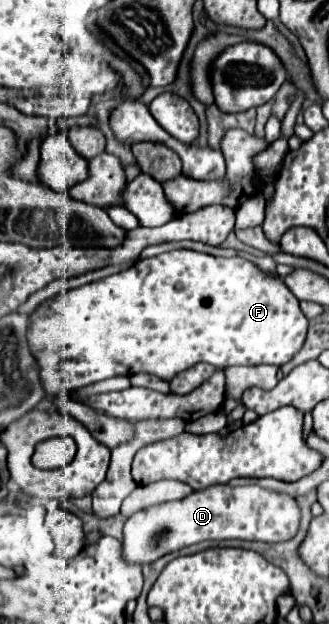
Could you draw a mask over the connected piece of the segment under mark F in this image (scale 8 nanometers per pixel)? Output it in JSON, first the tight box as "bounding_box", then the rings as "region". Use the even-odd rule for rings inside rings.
{"bounding_box":[27,250,307,396],"region":[[[173,250],[167,254],[159,254],[147,260],[139,260],[135,262],[131,268],[107,276],[103,280],[79,286],[75,290],[67,290],[55,298],[51,298],[51,302],[43,302],[29,320],[29,330],[27,330],[27,342],[29,342],[29,350],[31,356],[35,358],[37,366],[39,366],[39,380],[43,390],[53,396],[59,392],[69,392],[69,390],[77,390],[113,376],[131,376],[137,372],[147,372],[147,374],[155,374],[161,380],[171,380],[175,378],[179,372],[199,364],[199,362],[207,362],[213,364],[215,368],[227,368],[227,366],[257,366],[257,364],[273,364],[273,366],[283,366],[287,364],[303,346],[303,340],[307,336],[307,318],[299,308],[299,300],[289,292],[287,286],[283,286],[281,278],[271,278],[265,276],[255,264],[235,256],[235,258],[215,258],[209,254],[199,254],[199,252],[191,252],[191,250]]]}

